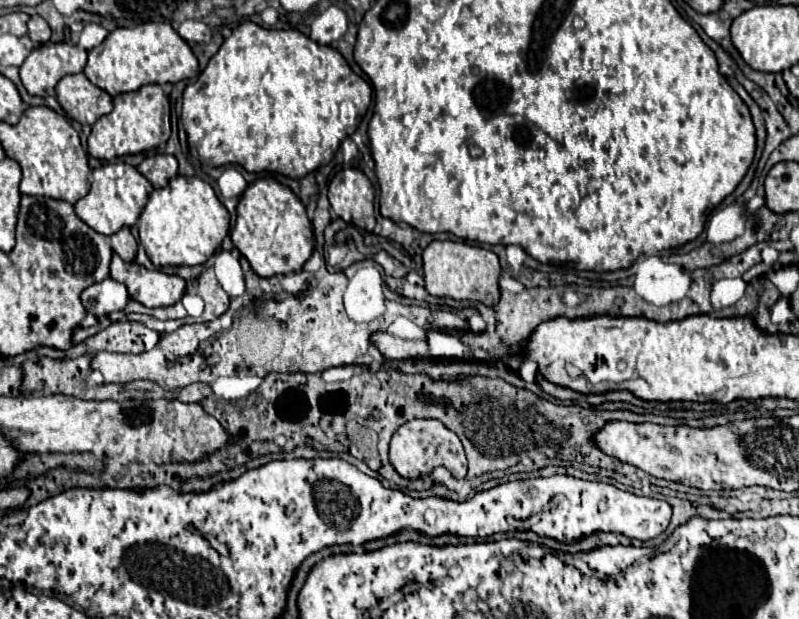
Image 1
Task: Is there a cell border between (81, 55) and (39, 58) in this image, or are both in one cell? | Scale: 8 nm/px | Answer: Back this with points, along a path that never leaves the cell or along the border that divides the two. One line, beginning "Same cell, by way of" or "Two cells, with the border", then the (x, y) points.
Same cell, by way of (68, 68), (54, 66)

